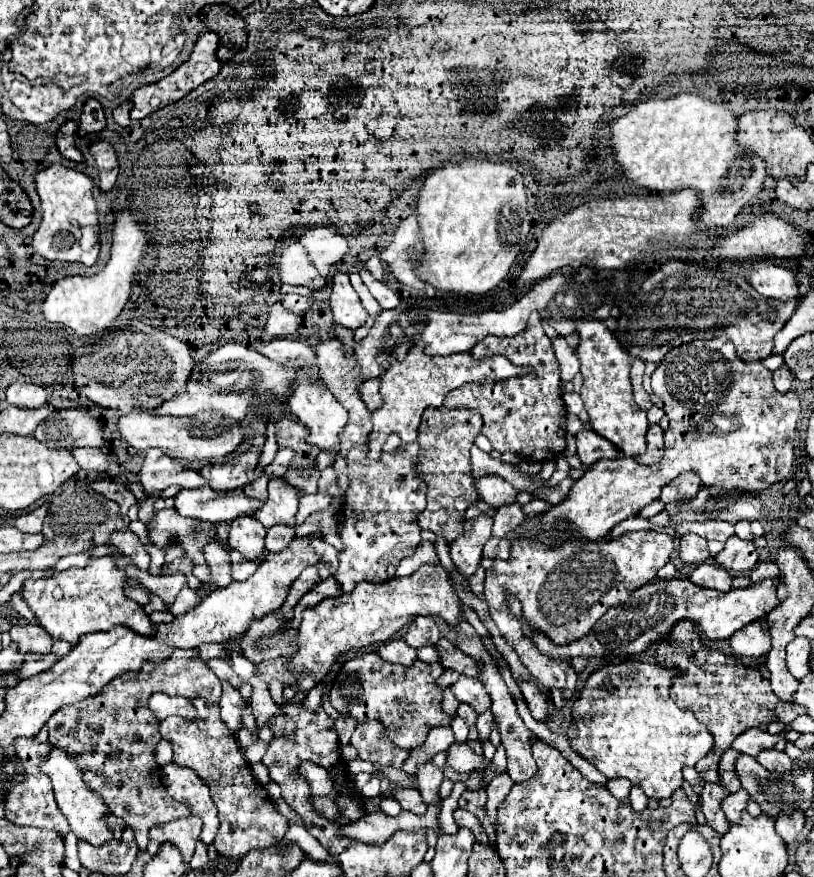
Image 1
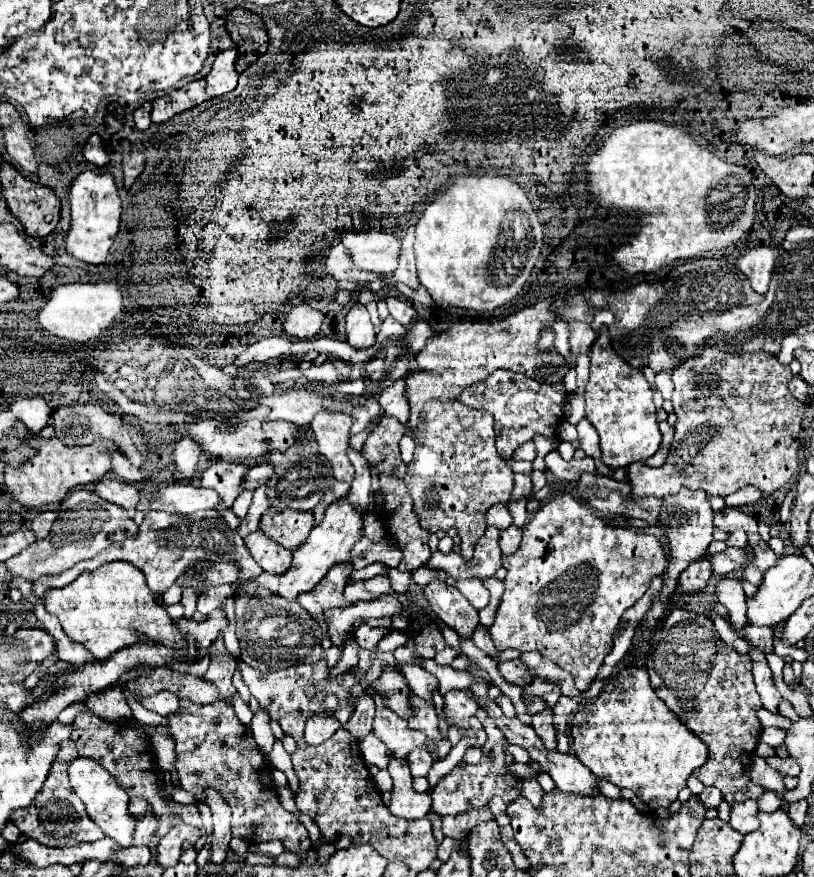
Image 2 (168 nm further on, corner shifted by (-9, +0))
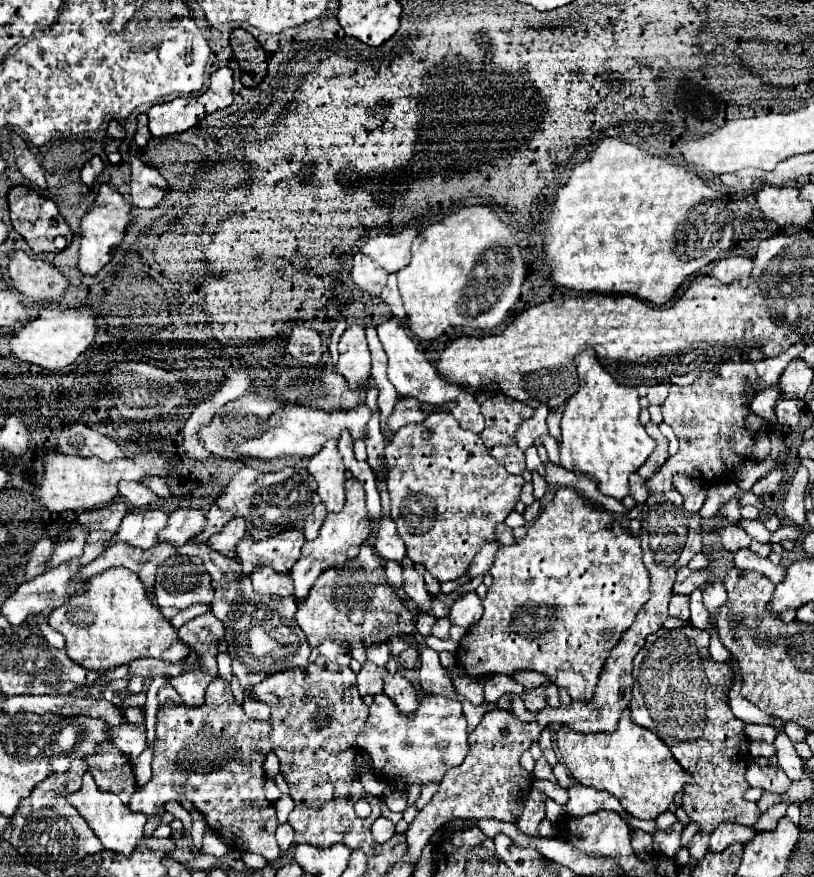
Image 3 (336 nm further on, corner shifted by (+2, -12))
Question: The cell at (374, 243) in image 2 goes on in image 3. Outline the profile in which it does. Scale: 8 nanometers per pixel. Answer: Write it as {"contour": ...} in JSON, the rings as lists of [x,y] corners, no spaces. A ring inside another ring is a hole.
{"contour":[[[405,228],[397,234],[385,234],[367,240],[363,254],[381,264],[387,272],[399,272],[411,260],[411,242],[421,234],[419,228]]]}

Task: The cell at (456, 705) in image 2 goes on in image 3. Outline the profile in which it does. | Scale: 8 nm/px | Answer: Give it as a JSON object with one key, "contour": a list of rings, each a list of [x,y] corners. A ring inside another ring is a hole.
{"contour":[[[377,694],[369,720],[357,736],[357,748],[369,752],[373,770],[389,784],[429,784],[441,782],[445,772],[463,764],[469,750],[469,730],[459,700],[443,696],[423,696],[419,706],[411,714],[399,712],[393,700],[385,694]]]}

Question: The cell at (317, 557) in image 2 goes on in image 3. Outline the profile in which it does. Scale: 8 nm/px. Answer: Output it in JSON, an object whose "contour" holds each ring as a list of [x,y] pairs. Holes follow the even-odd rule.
{"contour":[[[349,478],[345,482],[345,494],[347,494],[345,508],[337,514],[327,514],[319,530],[319,536],[313,542],[305,542],[301,548],[301,558],[295,562],[295,568],[291,570],[291,578],[295,582],[295,594],[293,594],[295,600],[305,598],[309,594],[313,582],[323,570],[327,570],[329,566],[341,566],[345,558],[355,558],[361,544],[369,538],[373,530],[373,520],[369,518],[367,506],[365,506],[365,490],[357,478]]]}

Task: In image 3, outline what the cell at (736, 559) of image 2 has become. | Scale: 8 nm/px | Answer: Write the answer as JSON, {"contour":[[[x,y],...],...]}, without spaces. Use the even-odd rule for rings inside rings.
{"contour":[[[681,568],[677,572],[677,580],[675,580],[675,586],[673,586],[673,594],[685,594],[689,596],[693,590],[697,588],[705,588],[705,584],[709,582],[711,578],[711,572],[709,570],[689,570],[689,568]]]}

